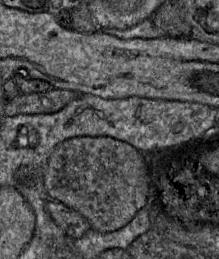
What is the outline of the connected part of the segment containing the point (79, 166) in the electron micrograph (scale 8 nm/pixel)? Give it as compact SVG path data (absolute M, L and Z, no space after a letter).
M98 136L98 137L74 137L67 139L60 143L52 152L49 159L45 164L45 174L44 174L44 187L47 193L48 199L58 201L62 204L65 204L68 207L71 207L78 211L82 216L84 216L90 224L92 230L96 230L103 233L116 231L125 225L127 225L137 214L139 210L146 207L150 201L150 204L153 204L153 187L155 174L157 170L157 158L153 155L145 155L138 151L136 148L130 144L120 141L107 136Z

